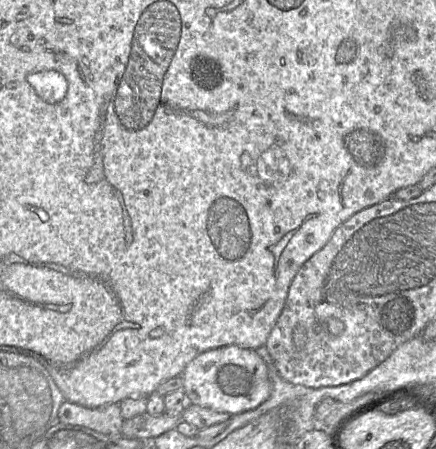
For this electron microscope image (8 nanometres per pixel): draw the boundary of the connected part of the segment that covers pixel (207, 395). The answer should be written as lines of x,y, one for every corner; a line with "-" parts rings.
237,345
223,346
201,353
187,364
181,377
187,404
230,415
255,409
266,401
271,393
271,383
263,359
255,349

